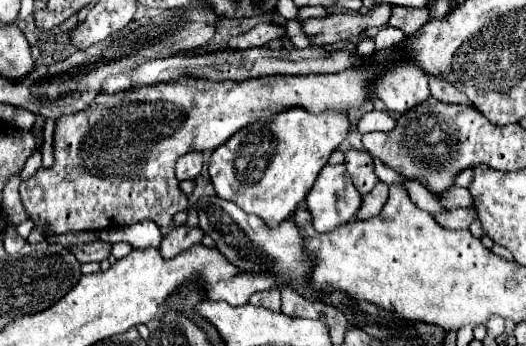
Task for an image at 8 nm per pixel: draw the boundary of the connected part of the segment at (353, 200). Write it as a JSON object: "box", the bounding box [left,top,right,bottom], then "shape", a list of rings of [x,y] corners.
{"box":[304,165,362,233],"shape":[[[326,165],[320,171],[314,187],[308,191],[306,201],[304,201],[304,207],[308,209],[308,213],[312,217],[312,225],[318,233],[328,233],[344,223],[350,223],[352,217],[356,215],[356,211],[360,209],[360,205],[362,205],[362,195],[356,191],[344,165]]]}

